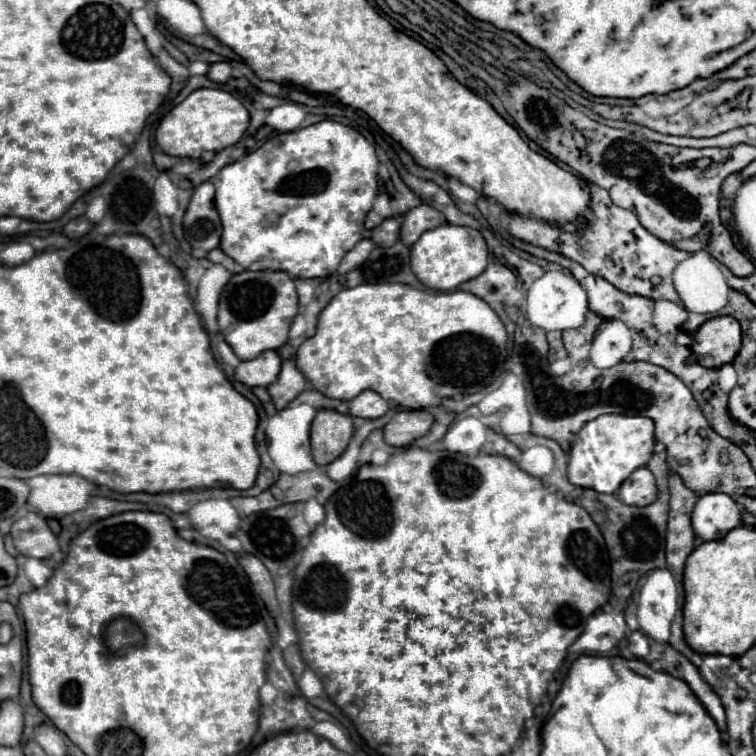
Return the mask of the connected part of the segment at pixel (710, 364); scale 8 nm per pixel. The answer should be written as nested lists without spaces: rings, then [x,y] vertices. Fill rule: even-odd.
[[[716,316],[698,326],[692,334],[692,352],[696,360],[706,368],[718,368],[728,364],[738,354],[742,332],[738,320],[732,316]]]

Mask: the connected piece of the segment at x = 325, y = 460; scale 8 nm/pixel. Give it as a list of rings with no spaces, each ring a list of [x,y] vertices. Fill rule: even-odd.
[[[318,410],[310,428],[314,462],[326,466],[336,460],[346,450],[352,434],[354,424],[348,414],[340,414],[336,410]]]

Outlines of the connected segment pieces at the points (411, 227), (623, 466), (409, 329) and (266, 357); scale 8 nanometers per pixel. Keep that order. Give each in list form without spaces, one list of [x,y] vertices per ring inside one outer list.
[[[422,204],[422,206],[416,206],[412,210],[408,210],[404,214],[404,222],[402,222],[402,230],[400,230],[400,240],[408,246],[412,246],[420,236],[422,232],[430,230],[430,228],[436,228],[440,224],[444,224],[444,216],[428,206],[428,204]]]
[[[602,414],[582,426],[570,450],[568,480],[582,488],[614,494],[622,480],[626,480],[636,468],[648,464],[654,452],[654,422],[646,416]]]
[[[400,282],[360,284],[338,292],[320,312],[316,334],[298,348],[296,364],[324,396],[352,400],[364,390],[374,390],[386,400],[418,410],[438,406],[446,396],[474,394],[490,386],[506,360],[506,342],[508,334],[498,314],[472,292],[428,292]]]
[[[266,350],[252,360],[240,362],[236,366],[234,378],[250,388],[256,388],[256,386],[266,388],[278,378],[278,372],[280,372],[280,356],[274,350]]]

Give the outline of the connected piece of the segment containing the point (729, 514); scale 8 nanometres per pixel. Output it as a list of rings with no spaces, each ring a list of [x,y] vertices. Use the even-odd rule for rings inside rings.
[[[710,492],[698,498],[692,512],[694,534],[702,540],[720,540],[732,528],[742,524],[738,504],[722,492]]]

